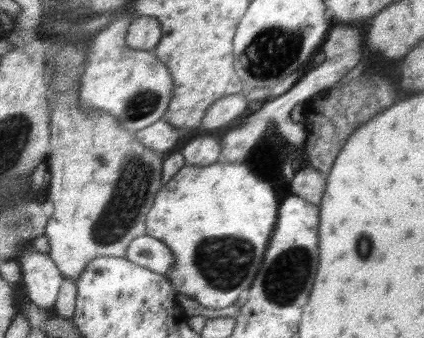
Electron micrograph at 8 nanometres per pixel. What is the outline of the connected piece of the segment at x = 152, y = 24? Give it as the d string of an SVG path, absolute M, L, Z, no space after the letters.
M136 17L129 24L125 45L133 51L151 51L161 40L160 22L153 17Z

